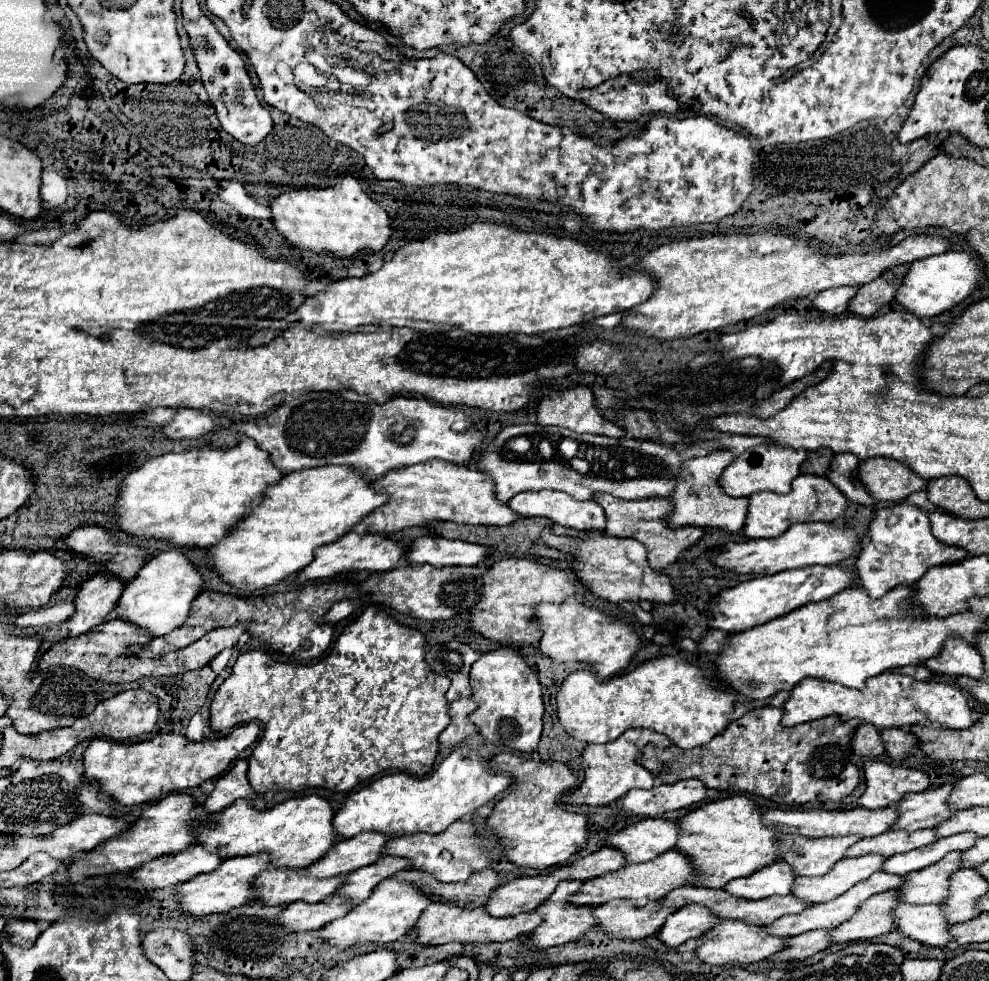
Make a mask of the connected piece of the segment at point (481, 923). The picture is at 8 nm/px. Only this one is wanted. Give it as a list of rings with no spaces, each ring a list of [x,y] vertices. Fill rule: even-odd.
[[[433,902],[419,918],[415,930],[411,936],[419,944],[445,944],[445,942],[507,942],[513,940],[521,934],[531,934],[537,926],[541,924],[541,916],[537,912],[525,912],[525,914],[515,914],[507,918],[495,918],[487,912],[485,906],[481,908],[459,908],[457,904],[451,902]]]

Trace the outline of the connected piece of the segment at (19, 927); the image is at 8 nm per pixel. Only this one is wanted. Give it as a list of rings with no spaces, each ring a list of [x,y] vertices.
[[[19,918],[19,920],[11,920],[5,926],[5,932],[9,934],[11,944],[23,946],[23,948],[31,948],[37,940],[37,936],[41,934],[39,926],[35,920],[27,920],[27,918]]]

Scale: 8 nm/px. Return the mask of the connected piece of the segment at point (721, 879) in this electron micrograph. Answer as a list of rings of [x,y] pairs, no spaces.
[[[731,796],[715,802],[707,802],[695,810],[691,810],[687,816],[679,820],[679,850],[683,850],[689,858],[691,864],[695,866],[695,886],[705,886],[705,888],[725,888],[725,884],[733,878],[745,878],[757,872],[759,868],[765,868],[773,862],[779,862],[779,834],[777,830],[769,828],[763,824],[763,814],[759,806],[747,798],[747,796]]]

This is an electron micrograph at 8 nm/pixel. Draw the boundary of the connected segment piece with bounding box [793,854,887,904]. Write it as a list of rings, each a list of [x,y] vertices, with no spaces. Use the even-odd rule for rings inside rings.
[[[867,854],[857,858],[843,858],[831,872],[817,878],[797,878],[793,884],[793,894],[805,902],[829,902],[845,894],[855,884],[867,880],[871,874],[883,868],[885,856]]]

